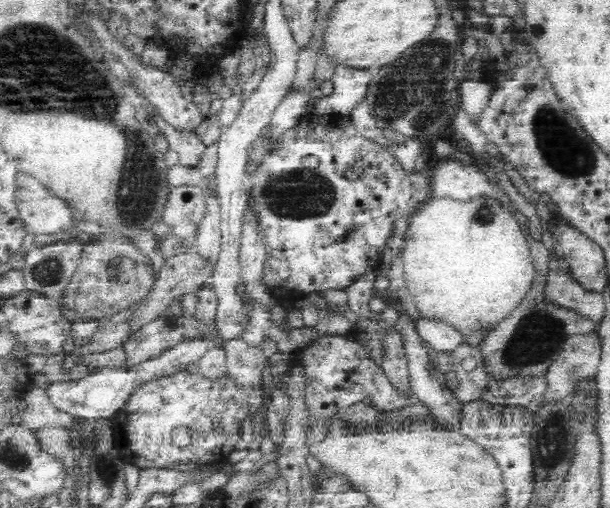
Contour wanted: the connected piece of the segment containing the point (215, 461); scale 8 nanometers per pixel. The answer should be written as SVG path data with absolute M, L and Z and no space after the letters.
M191 370L181 371L170 376L164 376L158 379L150 380L148 383L137 387L126 400L124 407L119 409L113 417L110 419L111 430L107 436L108 444L111 446L112 450L117 453L119 457L122 457L127 462L134 464L139 469L148 468L162 468L162 469L175 469L181 472L191 472L192 470L202 469L202 467L211 467L219 469L223 463L231 461L233 459L238 459L236 456L236 449L234 443L236 443L239 438L246 435L246 404L244 404L244 394L242 390L230 380L226 375L220 379L209 380L203 378L199 373L194 373Z

